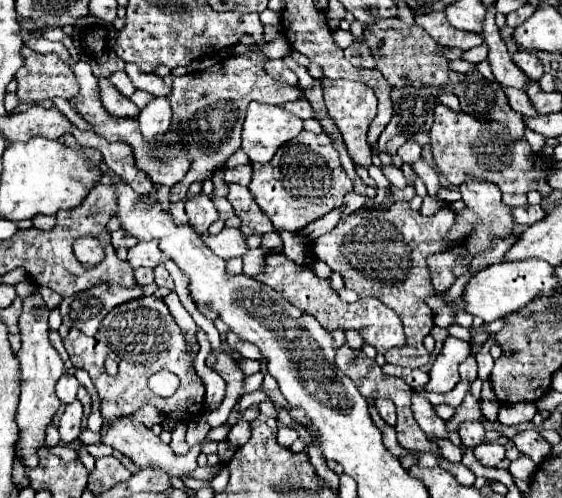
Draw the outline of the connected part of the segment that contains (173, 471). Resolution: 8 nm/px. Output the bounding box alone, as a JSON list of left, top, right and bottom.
[100,417,204,477]

